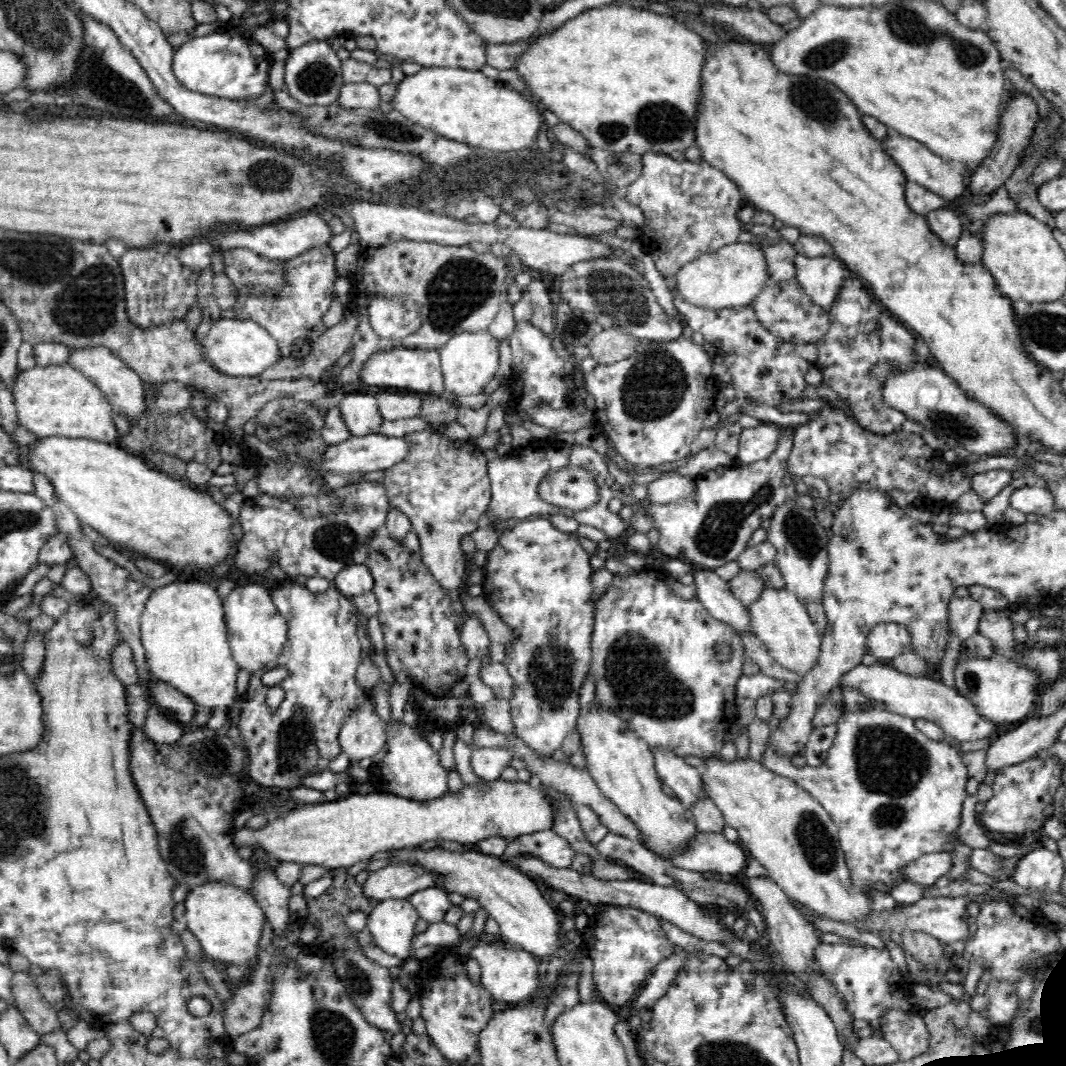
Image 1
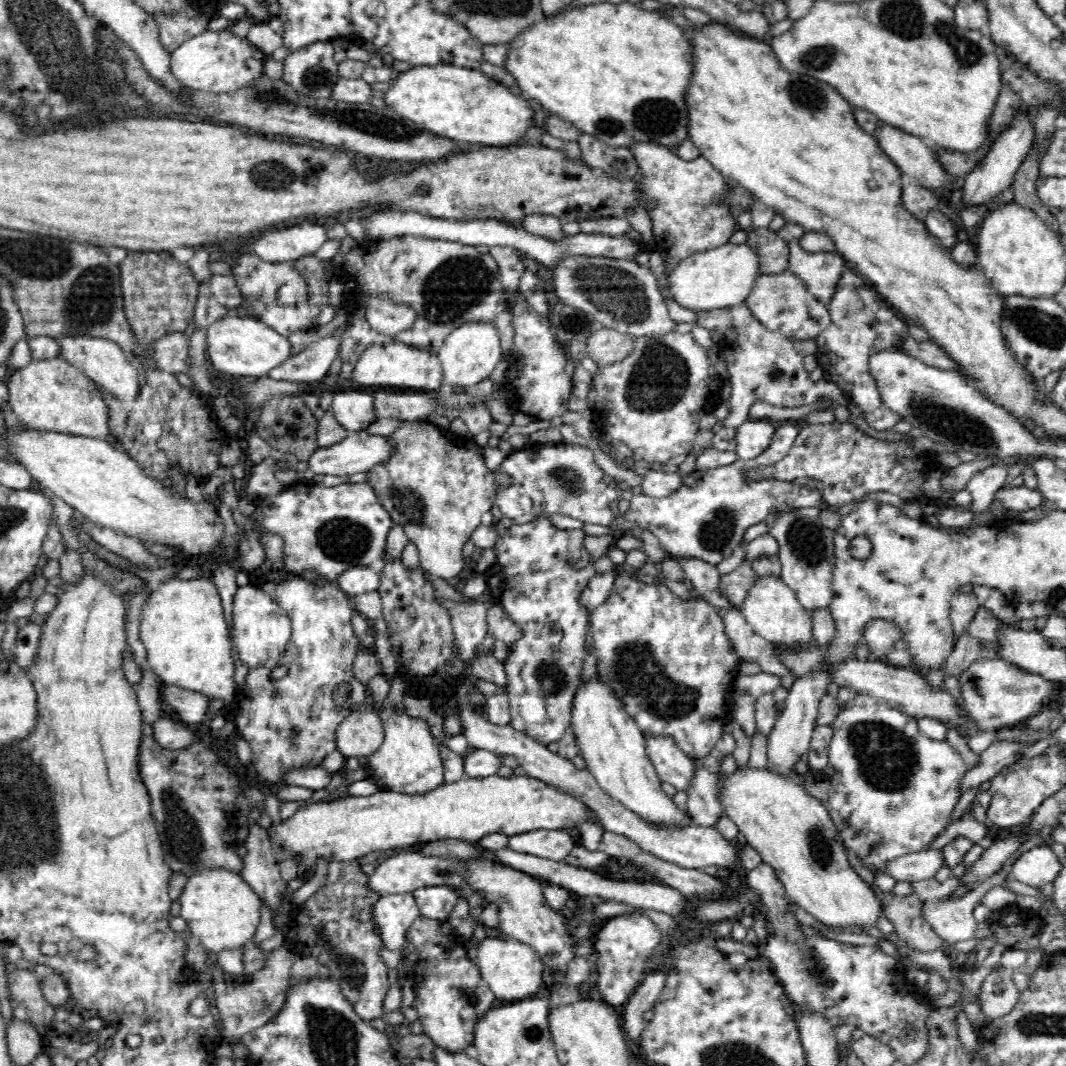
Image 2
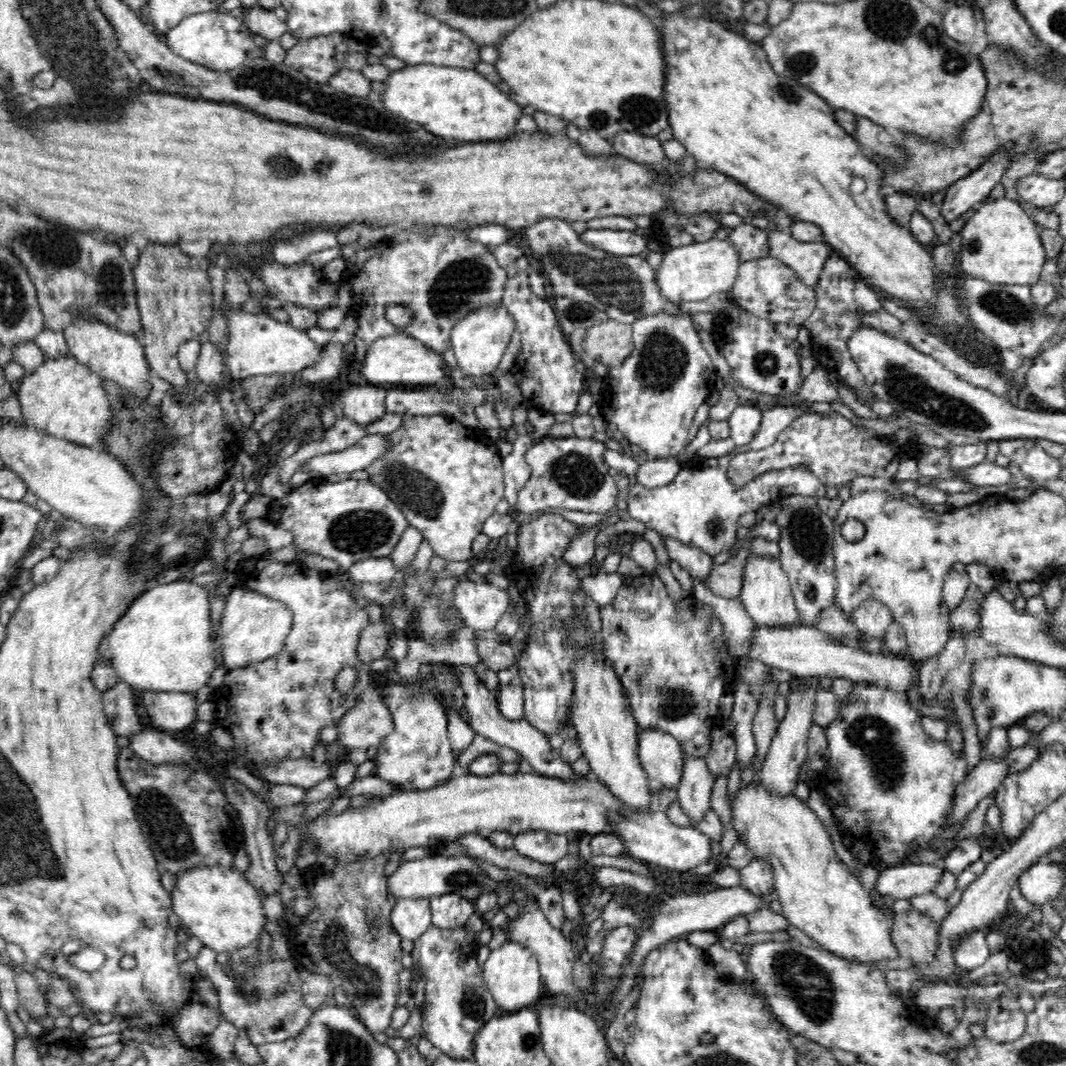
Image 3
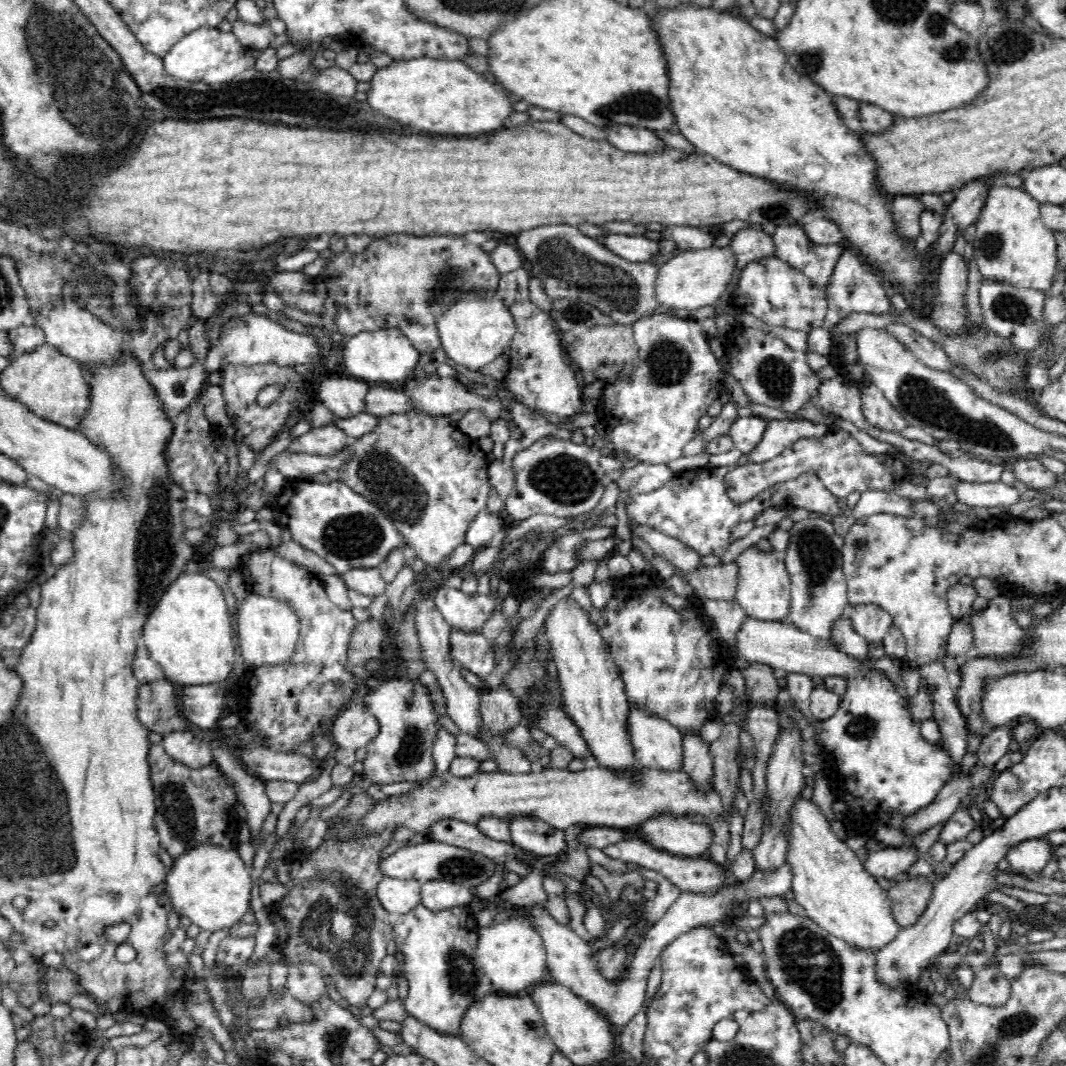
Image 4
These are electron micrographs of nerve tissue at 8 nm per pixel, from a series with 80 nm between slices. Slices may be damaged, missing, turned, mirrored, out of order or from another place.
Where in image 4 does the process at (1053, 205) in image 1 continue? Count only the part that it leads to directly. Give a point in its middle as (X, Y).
(1053, 185)

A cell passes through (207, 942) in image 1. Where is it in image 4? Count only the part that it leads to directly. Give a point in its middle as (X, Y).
(211, 886)

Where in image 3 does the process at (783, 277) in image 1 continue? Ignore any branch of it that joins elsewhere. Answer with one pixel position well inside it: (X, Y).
(752, 242)

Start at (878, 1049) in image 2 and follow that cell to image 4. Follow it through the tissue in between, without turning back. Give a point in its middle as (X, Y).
(857, 1057)

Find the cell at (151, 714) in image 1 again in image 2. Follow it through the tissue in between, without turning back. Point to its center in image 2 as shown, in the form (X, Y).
(172, 734)

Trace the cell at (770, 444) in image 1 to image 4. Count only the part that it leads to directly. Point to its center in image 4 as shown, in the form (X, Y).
(750, 429)

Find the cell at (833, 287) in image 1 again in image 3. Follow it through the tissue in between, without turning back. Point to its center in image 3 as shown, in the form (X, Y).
(807, 258)

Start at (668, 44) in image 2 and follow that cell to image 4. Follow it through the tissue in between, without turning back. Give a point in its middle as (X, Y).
(579, 53)

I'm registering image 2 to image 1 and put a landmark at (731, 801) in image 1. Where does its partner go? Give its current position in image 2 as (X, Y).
(731, 801)

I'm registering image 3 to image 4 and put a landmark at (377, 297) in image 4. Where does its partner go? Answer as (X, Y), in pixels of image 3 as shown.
(390, 298)

